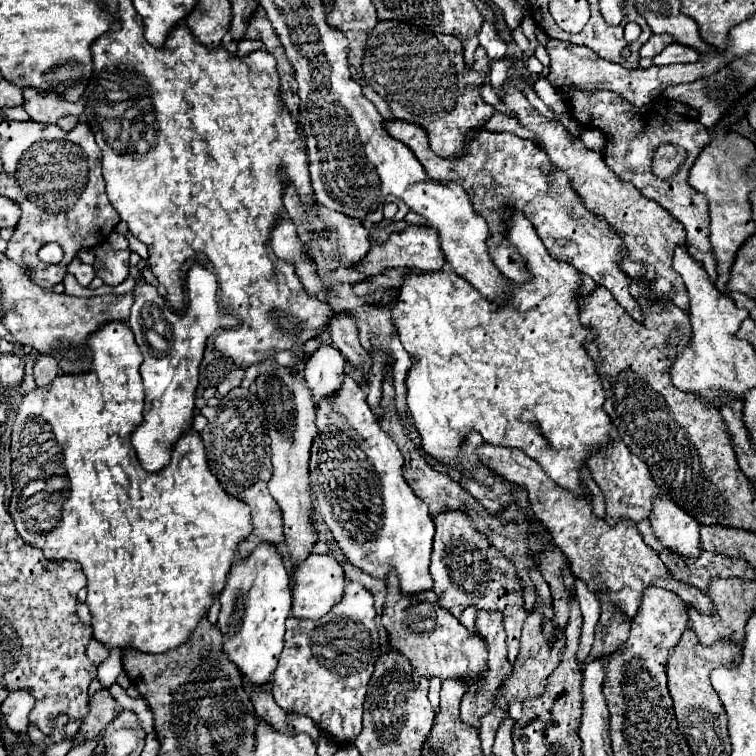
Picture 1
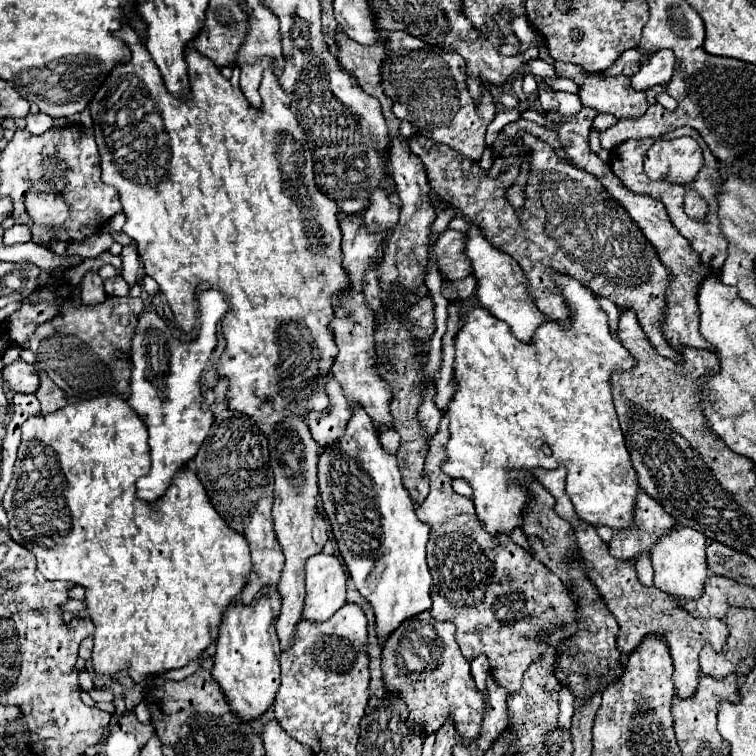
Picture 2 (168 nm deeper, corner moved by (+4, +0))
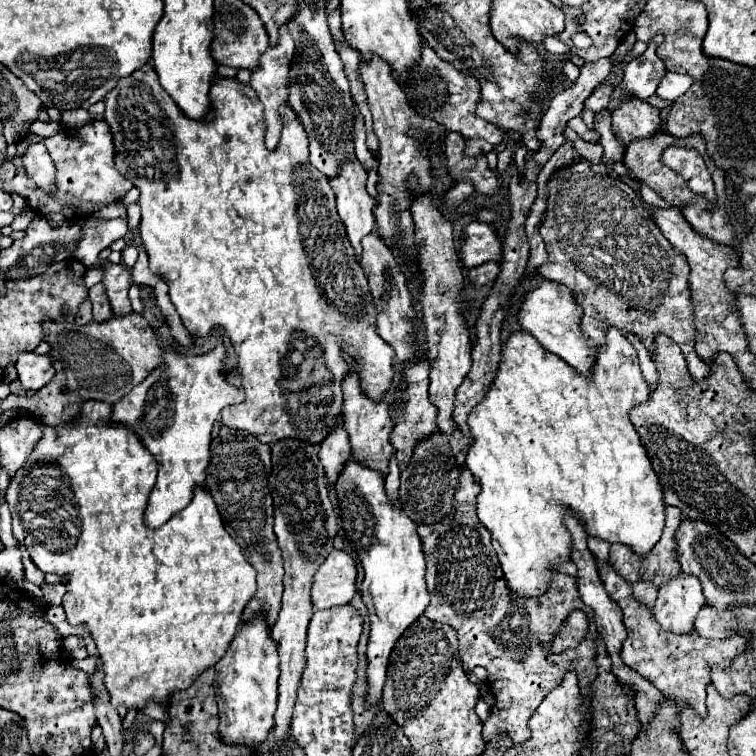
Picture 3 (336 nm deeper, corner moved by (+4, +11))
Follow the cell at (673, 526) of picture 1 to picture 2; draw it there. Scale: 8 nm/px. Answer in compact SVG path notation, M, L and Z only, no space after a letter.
M676 528L666 534L652 548L652 568L654 568L654 584L658 590L674 596L674 606L682 608L686 600L698 600L702 596L702 588L708 580L706 570L706 536L692 528Z

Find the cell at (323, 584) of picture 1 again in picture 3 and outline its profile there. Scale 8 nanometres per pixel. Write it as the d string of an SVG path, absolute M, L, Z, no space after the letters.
M332 549L316 569L312 581L312 603L316 609L346 605L356 593L356 563L346 551Z

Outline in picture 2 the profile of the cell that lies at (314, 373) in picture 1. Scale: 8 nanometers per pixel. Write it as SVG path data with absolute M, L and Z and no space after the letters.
M330 374L326 378L326 394L330 396L330 408L326 412L310 412L308 426L320 450L332 448L332 444L336 444L342 438L346 424L352 416L350 404L340 390L342 388L338 388L338 382L334 382L334 376Z

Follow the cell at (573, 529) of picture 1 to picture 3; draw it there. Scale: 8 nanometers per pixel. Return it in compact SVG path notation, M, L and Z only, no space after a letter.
M596 559L600 579L604 581L604 587L608 595L622 607L624 613L624 627L626 627L626 641L622 645L622 661L638 671L642 677L646 677L650 683L654 683L664 695L674 697L678 703L686 703L694 707L702 717L706 715L706 685L710 683L710 665L716 665L724 669L738 653L746 649L746 637L732 633L730 637L724 639L706 639L700 637L696 631L694 633L684 633L678 637L678 633L666 633L658 621L654 621L654 613L650 607L640 603L632 595L632 585L628 581L622 581L614 569L610 569L610 563L600 563Z

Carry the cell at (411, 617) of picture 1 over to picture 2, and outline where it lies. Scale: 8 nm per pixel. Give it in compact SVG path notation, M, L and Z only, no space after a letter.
M422 612L406 620L382 648L382 680L390 694L398 694L408 708L408 726L422 728L422 734L434 734L446 720L454 722L454 728L464 744L472 744L478 738L484 700L476 690L470 674L470 662L464 660L454 640L454 624L432 620L430 612Z

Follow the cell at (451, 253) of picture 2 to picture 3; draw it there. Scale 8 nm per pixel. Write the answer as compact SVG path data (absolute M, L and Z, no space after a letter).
M478 221L468 223L460 241L460 259L464 267L478 267L486 261L500 261L502 249L500 241L496 239L494 227Z

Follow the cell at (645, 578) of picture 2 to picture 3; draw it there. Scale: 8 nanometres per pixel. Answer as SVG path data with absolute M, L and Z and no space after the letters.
M638 581L638 585L632 585L634 597L638 597L648 607L652 607L652 603L656 601L656 591L658 589L654 589L654 585L646 585L646 581Z

